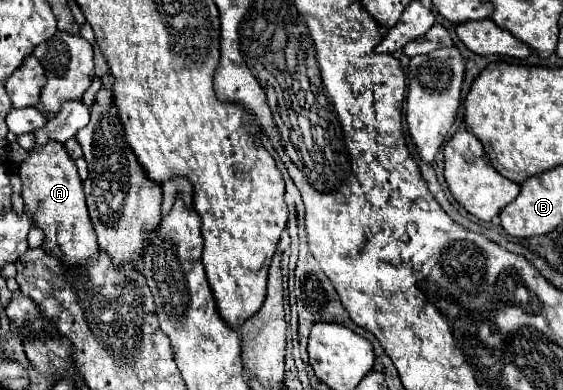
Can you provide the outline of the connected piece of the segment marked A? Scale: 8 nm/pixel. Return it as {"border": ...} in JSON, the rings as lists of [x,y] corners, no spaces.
{"border":[[[50,139],[40,149],[28,151],[28,157],[18,167],[18,175],[22,179],[22,197],[26,203],[24,209],[34,215],[36,225],[46,235],[42,247],[46,247],[46,251],[52,255],[58,255],[70,267],[84,265],[88,257],[98,255],[96,231],[90,223],[82,195],[82,179],[64,143]]]}

